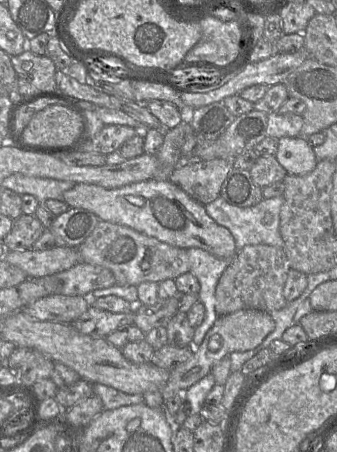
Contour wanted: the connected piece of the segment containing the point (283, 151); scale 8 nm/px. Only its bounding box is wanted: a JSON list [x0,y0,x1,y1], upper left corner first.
[275,136,317,175]

